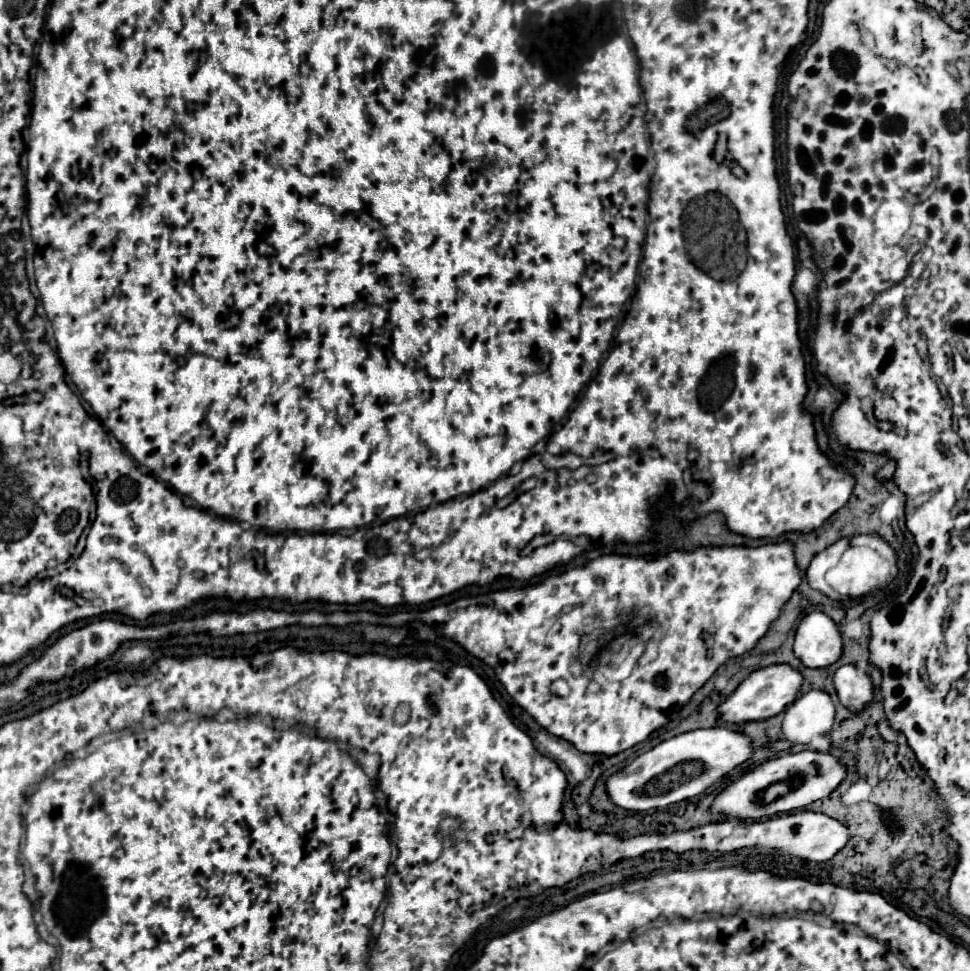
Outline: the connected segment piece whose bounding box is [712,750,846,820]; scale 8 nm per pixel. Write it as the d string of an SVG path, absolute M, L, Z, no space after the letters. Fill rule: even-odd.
M804 750L804 752L796 752L796 754L786 754L774 760L764 762L762 766L758 766L756 770L744 774L742 778L734 780L732 784L728 784L714 800L712 804L712 812L724 812L732 818L740 818L740 820L758 820L764 816L774 816L780 812L794 812L800 808L806 808L808 804L830 796L846 778L846 766L842 764L842 760L830 752L816 752L816 750ZM802 776L802 782L796 790L790 790L788 794L776 798L774 802L764 802L764 792L770 784L774 782L790 782L792 778Z

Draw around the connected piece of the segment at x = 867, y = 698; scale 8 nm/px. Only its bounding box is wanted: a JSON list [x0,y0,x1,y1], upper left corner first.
[834,664,874,712]

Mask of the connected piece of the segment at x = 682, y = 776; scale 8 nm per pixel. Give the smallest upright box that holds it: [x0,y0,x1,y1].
[608,726,754,810]

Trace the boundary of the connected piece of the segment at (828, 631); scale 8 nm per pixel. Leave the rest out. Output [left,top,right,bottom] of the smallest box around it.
[794,612,844,668]

